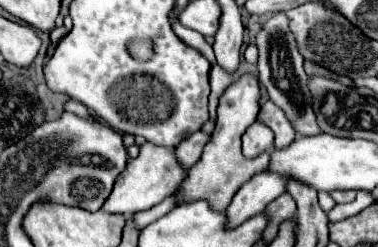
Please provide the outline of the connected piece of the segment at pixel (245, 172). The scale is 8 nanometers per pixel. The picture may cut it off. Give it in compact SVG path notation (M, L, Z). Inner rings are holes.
M243 74L219 98L217 126L211 134L211 142L205 146L203 158L195 166L191 166L187 178L183 180L183 186L179 186L177 194L183 198L183 202L207 198L211 206L215 206L215 210L223 210L229 206L233 194L241 188L241 184L245 184L255 172L267 170L273 148L267 150L267 154L261 154L253 160L245 160L241 156L241 136L247 130L247 126L255 122L255 114L259 114L259 96L259 80L253 74Z

